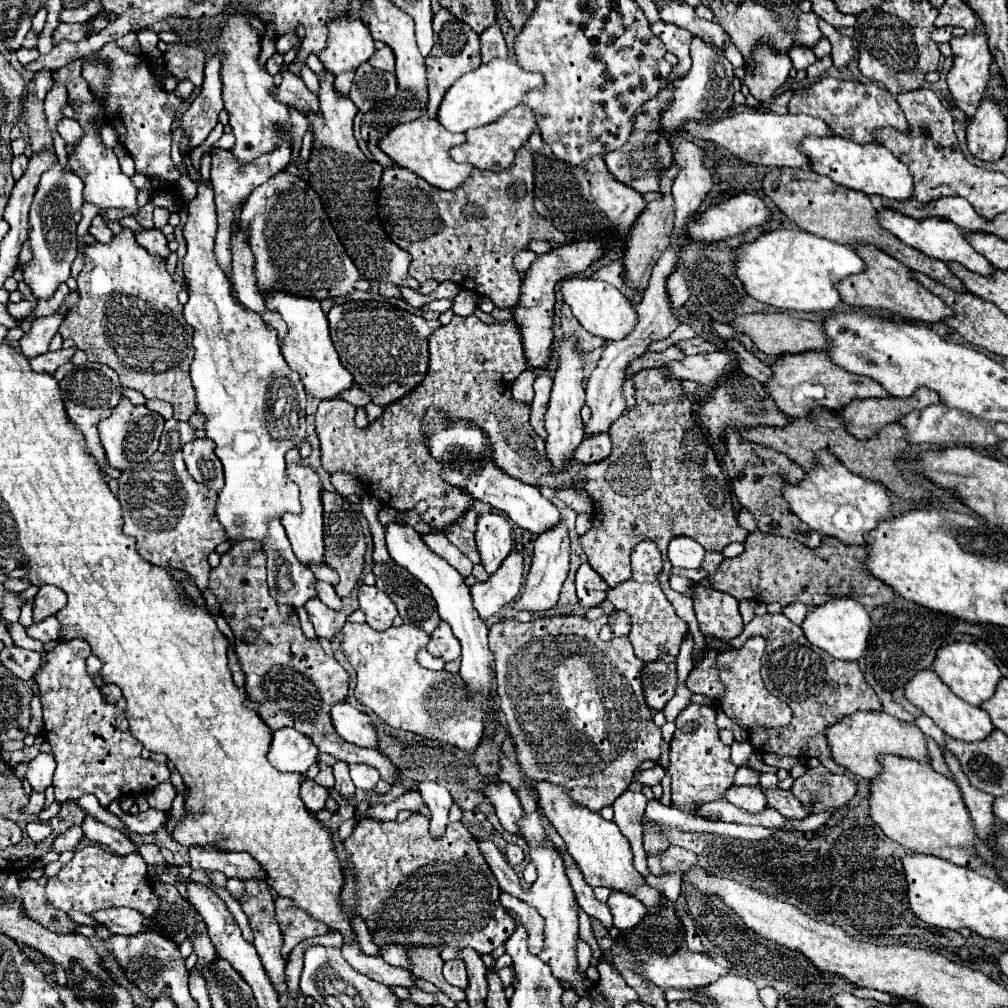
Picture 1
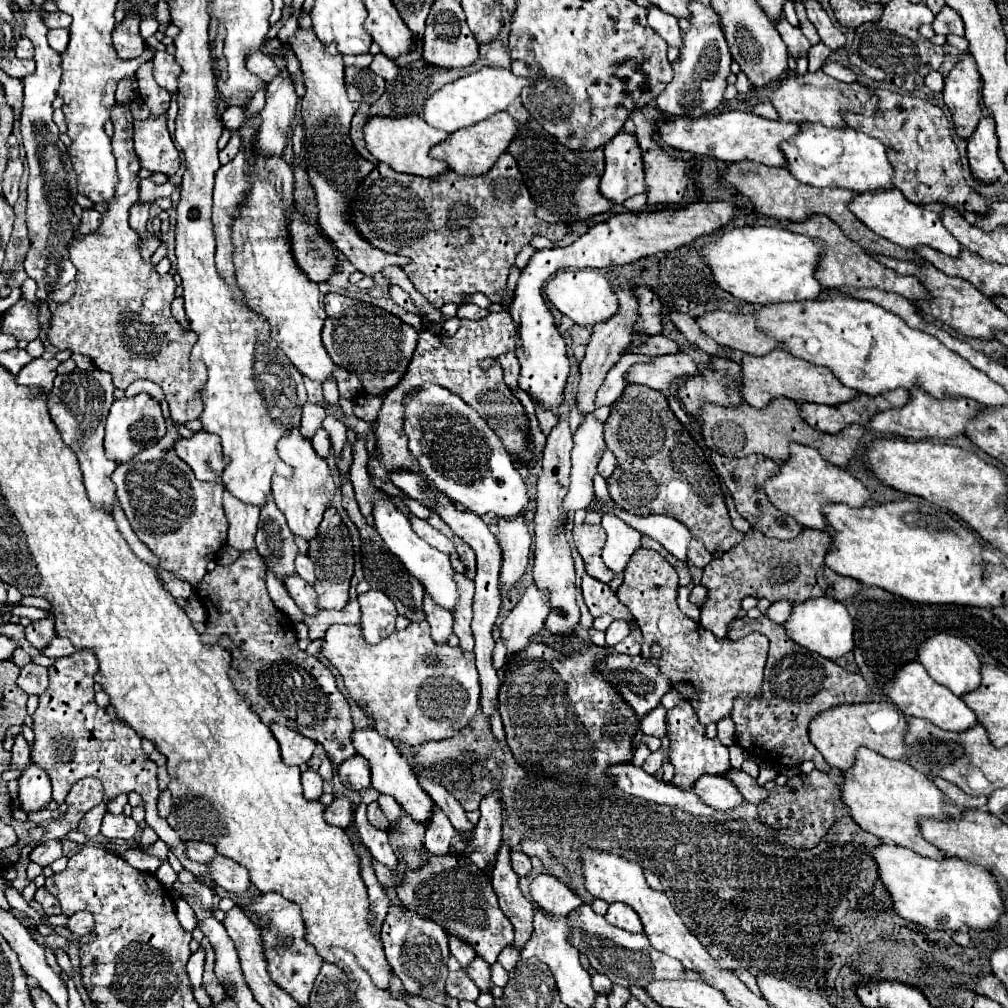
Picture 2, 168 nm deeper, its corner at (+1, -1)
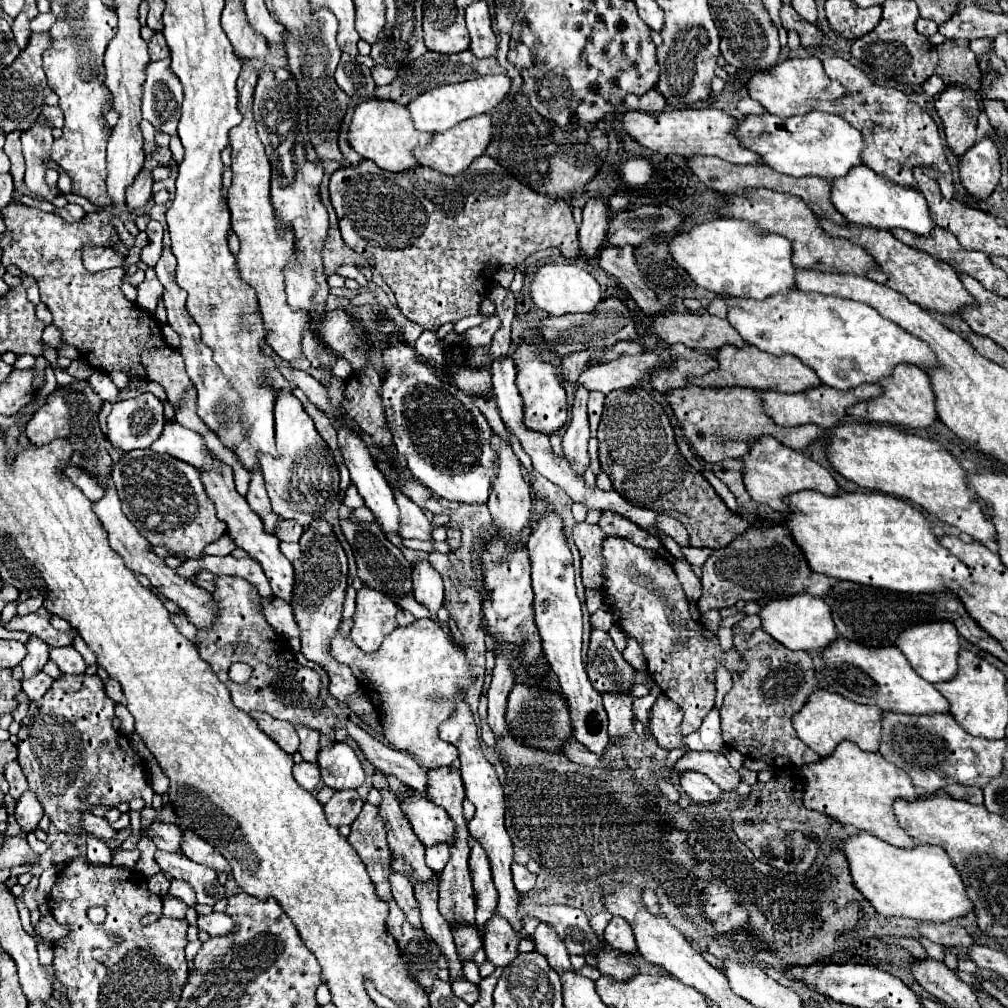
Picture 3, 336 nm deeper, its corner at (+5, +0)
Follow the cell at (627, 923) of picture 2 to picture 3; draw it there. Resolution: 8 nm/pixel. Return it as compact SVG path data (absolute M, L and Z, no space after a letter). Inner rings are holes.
M614 917L608 923L608 927L604 931L604 939L608 945L612 945L612 949L616 949L620 953L634 953L636 951L636 941L632 937L632 929L620 917Z

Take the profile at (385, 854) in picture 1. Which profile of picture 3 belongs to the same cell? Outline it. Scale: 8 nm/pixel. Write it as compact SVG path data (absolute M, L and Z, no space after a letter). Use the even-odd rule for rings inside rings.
M494 915L488 921L484 931L484 951L490 963L496 967L506 967L512 963L520 955L518 943L520 935L512 929L512 925L508 925L508 921L504 921L504 917Z

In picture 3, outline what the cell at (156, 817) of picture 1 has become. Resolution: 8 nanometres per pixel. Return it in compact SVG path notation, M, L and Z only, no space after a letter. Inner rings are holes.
M84 813L80 825L86 833L90 833L98 839L112 839L116 835L116 831L110 827L110 823L104 817L94 817L92 813Z

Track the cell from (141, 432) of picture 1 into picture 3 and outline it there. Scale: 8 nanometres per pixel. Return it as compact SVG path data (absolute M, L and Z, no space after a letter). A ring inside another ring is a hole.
M152 393L114 403L108 415L108 439L124 451L150 447L162 433L162 427L162 401Z

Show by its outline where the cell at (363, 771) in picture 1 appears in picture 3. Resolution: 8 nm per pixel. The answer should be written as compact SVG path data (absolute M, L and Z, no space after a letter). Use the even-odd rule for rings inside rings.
M330 743L318 751L318 767L322 781L336 789L358 789L364 783L364 769L346 743Z

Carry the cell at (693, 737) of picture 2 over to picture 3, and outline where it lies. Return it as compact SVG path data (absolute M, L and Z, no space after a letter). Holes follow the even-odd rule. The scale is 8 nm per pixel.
M664 695L656 699L656 703L650 709L650 733L664 749L676 749L682 745L682 735L678 731L678 725L682 721L682 711L676 703L668 701Z

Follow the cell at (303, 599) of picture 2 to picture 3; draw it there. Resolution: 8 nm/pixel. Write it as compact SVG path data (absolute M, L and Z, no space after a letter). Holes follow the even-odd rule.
M220 459L216 461L216 465L212 469L198 469L200 471L200 481L204 485L206 495L210 497L210 501L216 507L216 517L220 521L226 523L228 533L232 535L234 543L244 549L252 559L256 559L260 563L260 567L264 569L264 575L268 577L268 583L272 587L272 595L280 597L284 601L290 601L292 597L292 585L294 585L294 573L292 573L292 563L282 555L282 551L278 549L278 539L270 533L264 533L264 523L262 519L250 509L248 501L236 493L234 487L234 475L232 475L232 467L228 467L226 463L222 463Z

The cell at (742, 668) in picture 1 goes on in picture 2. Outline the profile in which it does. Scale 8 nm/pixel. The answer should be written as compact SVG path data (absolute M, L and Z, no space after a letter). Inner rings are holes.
M638 548L632 554L624 570L624 582L616 590L618 600L628 606L642 630L644 642L640 656L651 658L650 644L656 640L662 646L662 658L658 662L660 672L664 672L672 686L688 698L702 724L718 722L724 716L730 716L734 700L740 694L750 694L754 698L762 696L762 670L770 644L760 632L750 632L738 642L718 642L718 638L712 638L708 630L678 610L676 594L676 570L658 552L646 548Z

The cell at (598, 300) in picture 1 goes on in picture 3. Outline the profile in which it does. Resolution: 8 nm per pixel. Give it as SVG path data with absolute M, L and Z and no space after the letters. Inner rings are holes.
M570 261L540 265L534 279L530 281L530 297L548 315L592 313L592 309L602 301L600 285L594 279L594 275L588 273L584 267L580 267L576 263L570 263Z

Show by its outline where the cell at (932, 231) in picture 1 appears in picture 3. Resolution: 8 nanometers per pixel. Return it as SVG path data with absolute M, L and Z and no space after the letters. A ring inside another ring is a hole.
M856 165L854 169L850 169L848 175L838 177L830 185L832 185L832 195L830 195L832 205L850 223L872 225L872 227L878 227L878 229L900 227L900 229L912 231L916 235L928 235L934 227L934 223L930 219L930 213L928 213L926 199L922 197L922 193L918 189L902 187L902 185L890 181L888 177L874 173L866 165Z

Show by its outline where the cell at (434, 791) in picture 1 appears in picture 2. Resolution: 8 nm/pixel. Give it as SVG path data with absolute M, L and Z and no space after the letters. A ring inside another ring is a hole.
M434 804L432 808L432 818L428 822L428 830L426 830L426 840L424 846L434 852L434 854L444 854L450 850L452 846L452 838L454 838L456 830L452 828L448 816L444 814L444 810L440 806Z

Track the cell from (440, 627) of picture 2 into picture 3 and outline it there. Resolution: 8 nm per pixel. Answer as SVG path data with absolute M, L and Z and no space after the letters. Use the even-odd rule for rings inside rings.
M418 561L412 567L412 583L414 583L414 597L432 613L438 613L444 599L444 587L440 573L430 565L430 561Z

